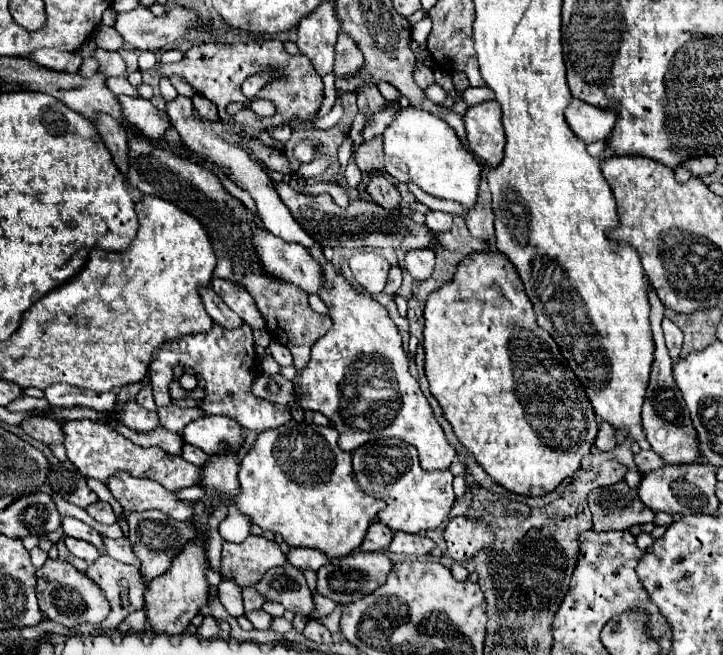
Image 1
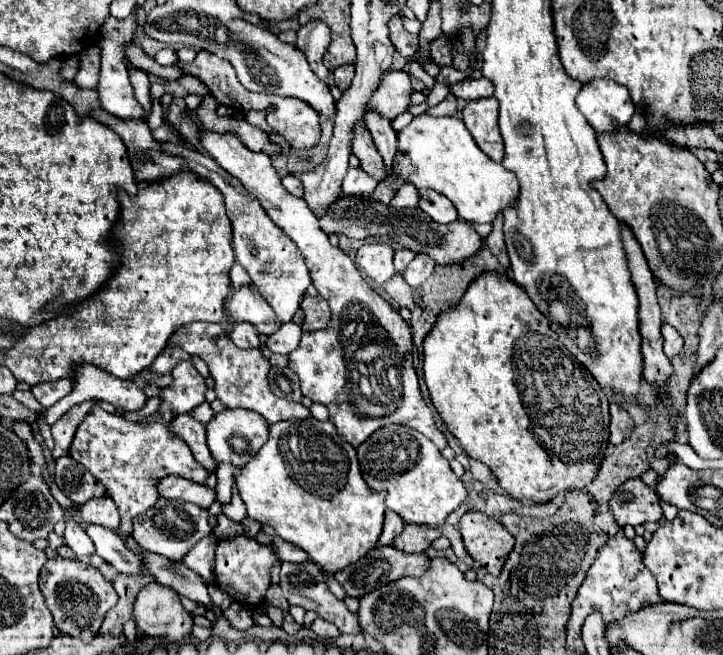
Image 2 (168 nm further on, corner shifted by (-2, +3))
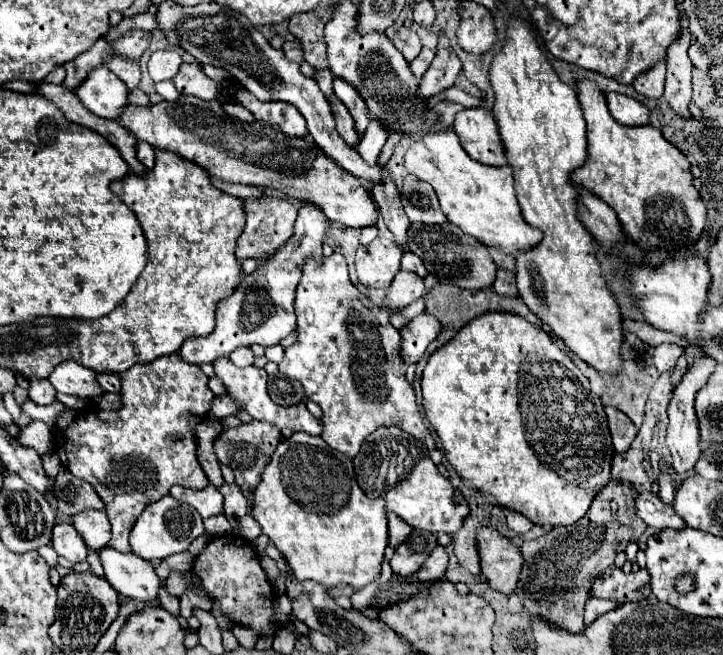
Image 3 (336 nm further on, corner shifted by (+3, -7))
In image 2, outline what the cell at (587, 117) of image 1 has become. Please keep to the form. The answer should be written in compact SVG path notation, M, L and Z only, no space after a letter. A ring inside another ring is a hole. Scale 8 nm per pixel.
M594 79L582 85L576 107L596 133L614 131L616 125L626 125L636 111L628 89L610 79Z

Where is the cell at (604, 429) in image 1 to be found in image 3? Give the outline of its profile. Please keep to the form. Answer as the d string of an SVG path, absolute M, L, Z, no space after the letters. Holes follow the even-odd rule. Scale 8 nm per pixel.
M605 407L605 413L607 413L607 419L609 419L613 447L615 447L617 453L625 453L629 449L629 445L633 443L633 439L637 437L637 427L617 407Z

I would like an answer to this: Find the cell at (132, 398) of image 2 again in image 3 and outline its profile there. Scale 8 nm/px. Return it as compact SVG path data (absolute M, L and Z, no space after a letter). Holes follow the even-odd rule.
M73 361L59 363L53 369L53 373L49 375L49 381L61 393L79 395L79 397L87 397L87 399L95 399L95 397L103 395L101 387L95 379L95 371L81 367L81 363L73 363Z

